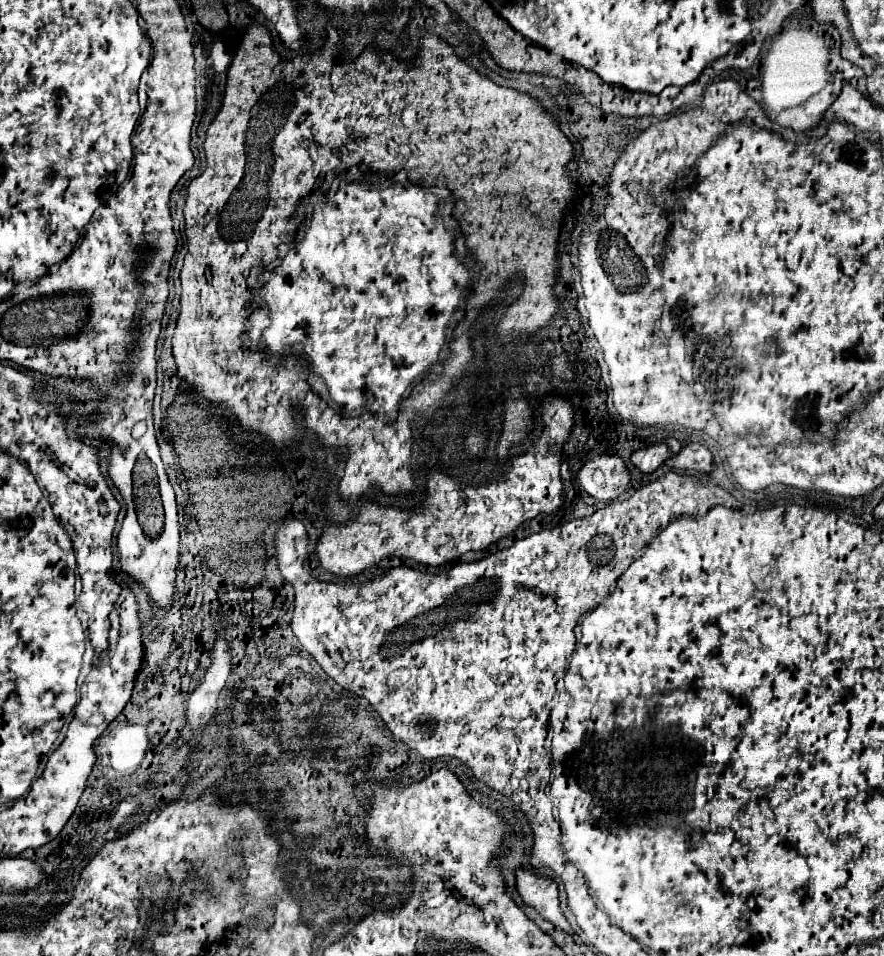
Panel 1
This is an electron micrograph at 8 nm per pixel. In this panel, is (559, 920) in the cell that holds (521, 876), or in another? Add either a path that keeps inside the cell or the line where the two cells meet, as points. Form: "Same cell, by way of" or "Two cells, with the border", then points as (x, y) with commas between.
Same cell, by way of (534, 897)

